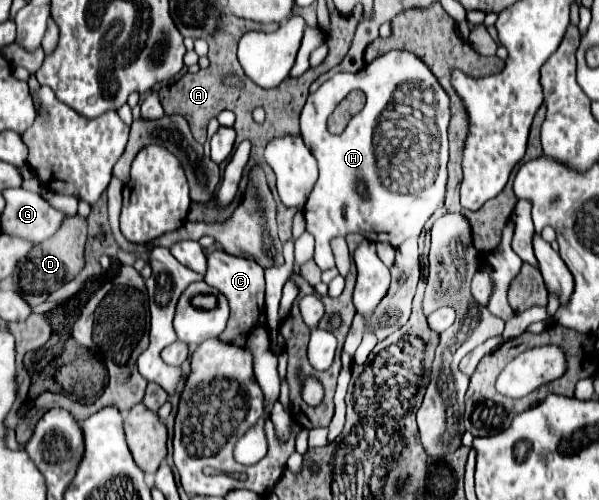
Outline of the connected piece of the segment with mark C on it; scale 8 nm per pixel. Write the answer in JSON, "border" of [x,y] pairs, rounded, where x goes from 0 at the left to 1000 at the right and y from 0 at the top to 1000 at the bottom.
{"border":[[[357,502],[347,510],[347,542],[341,562],[351,574],[361,574],[384,610],[384,638],[377,658],[364,670],[367,682],[384,686],[384,690],[397,690],[397,694],[411,694],[421,702],[424,714],[424,750],[427,762],[434,766],[441,794],[444,794],[444,818],[447,806],[464,802],[467,790],[467,750],[464,750],[464,718],[454,702],[454,678],[444,654],[444,626],[441,626],[441,538],[431,534],[424,522],[417,518],[404,518],[404,514],[391,514],[381,510],[377,502]]]}

